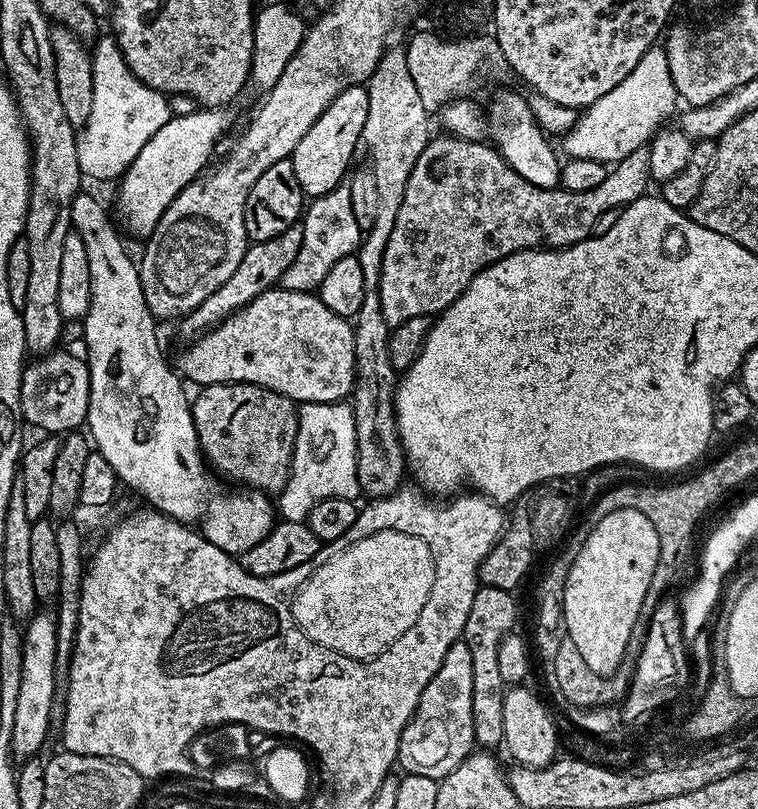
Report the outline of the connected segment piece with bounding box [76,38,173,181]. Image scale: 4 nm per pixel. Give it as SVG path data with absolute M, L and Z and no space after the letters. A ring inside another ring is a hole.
M103 38L95 41L91 49L92 73L94 74L94 103L90 106L90 116L84 124L79 125L76 133L76 145L78 146L78 166L81 177L92 180L112 180L123 176L125 170L134 162L138 156L138 150L166 126L173 115L169 104L169 97L156 88L146 86L130 70L130 66L124 61L124 54L116 45L115 39Z

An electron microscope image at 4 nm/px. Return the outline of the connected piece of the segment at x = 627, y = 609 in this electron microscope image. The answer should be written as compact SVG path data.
M612 508L608 510L608 513L605 516L601 515L599 519L596 521L596 525L592 527L590 530L590 534L586 538L586 542L582 546L582 550L578 554L578 558L574 558L574 562L570 566L570 574L566 578L566 586L564 587L564 621L566 622L566 630L568 631L567 637L572 639L574 644L578 646L578 651L582 654L582 659L586 662L586 665L590 666L590 670L596 672L600 676L610 676L612 672L618 667L621 658L623 657L624 647L627 644L627 640L630 638L631 631L634 630L634 624L636 620L639 618L640 612L643 610L643 606L645 601L649 599L650 594L648 594L648 587L651 586L652 580L654 584L654 577L657 575L658 569L660 566L660 543L658 542L658 530L654 530L654 522L650 522L650 518L646 518L646 514L642 514L642 510L634 510L634 509L618 509Z

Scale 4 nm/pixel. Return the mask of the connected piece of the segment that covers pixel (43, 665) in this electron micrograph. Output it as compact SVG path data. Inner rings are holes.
M37 614L27 621L23 629L24 649L22 650L22 683L18 689L18 707L14 710L14 734L12 735L12 754L16 758L32 758L44 744L48 736L48 727L52 724L52 707L57 707L58 692L56 696L56 651L58 650L58 638L56 637L56 622L51 615Z

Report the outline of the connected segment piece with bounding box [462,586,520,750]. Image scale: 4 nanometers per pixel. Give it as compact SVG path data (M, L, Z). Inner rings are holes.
M494 586L477 587L474 594L474 606L466 617L466 626L462 639L470 646L470 663L474 669L474 694L472 695L472 713L474 714L474 738L481 749L492 750L492 747L503 745L504 725L502 719L502 702L506 685L498 671L498 646L504 637L513 631L520 608L516 605L517 597L506 590Z

